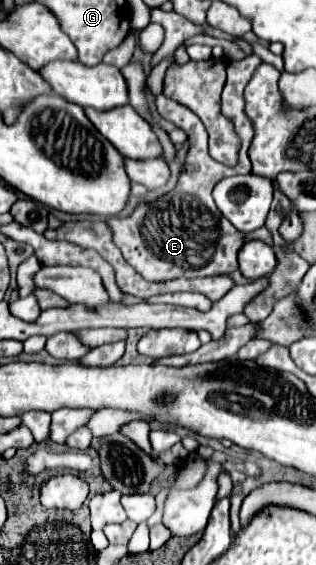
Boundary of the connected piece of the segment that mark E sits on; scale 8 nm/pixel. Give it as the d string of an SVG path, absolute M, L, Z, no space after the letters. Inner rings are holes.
M163 93L157 97L157 111L163 119L175 123L179 129L189 133L189 155L185 163L185 171L179 177L177 187L153 201L139 205L129 217L111 217L107 225L113 231L113 241L121 249L123 257L137 273L141 273L147 281L167 281L175 277L209 277L209 275L227 275L237 269L237 253L243 245L243 233L233 229L233 225L219 213L211 191L213 187L231 175L251 173L251 161L247 157L247 149L253 137L251 123L245 117L245 129L239 127L237 133L241 137L239 161L235 167L219 165L213 157L209 157L207 149L207 131L201 127L199 117L191 113L187 107L171 101Z

